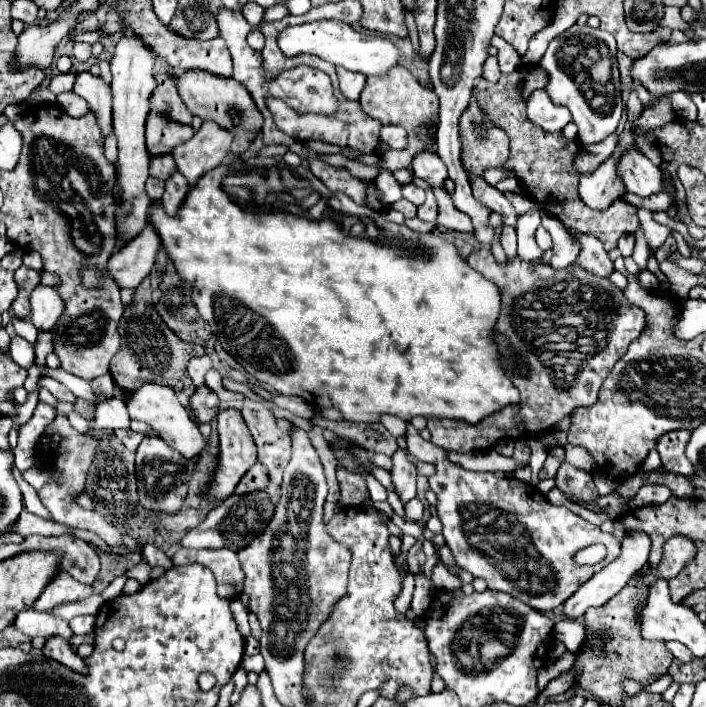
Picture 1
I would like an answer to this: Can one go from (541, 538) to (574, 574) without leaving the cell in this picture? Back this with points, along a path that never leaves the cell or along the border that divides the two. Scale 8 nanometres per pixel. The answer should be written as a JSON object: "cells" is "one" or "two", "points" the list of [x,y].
{"cells":"one","points":[[552,554]]}

